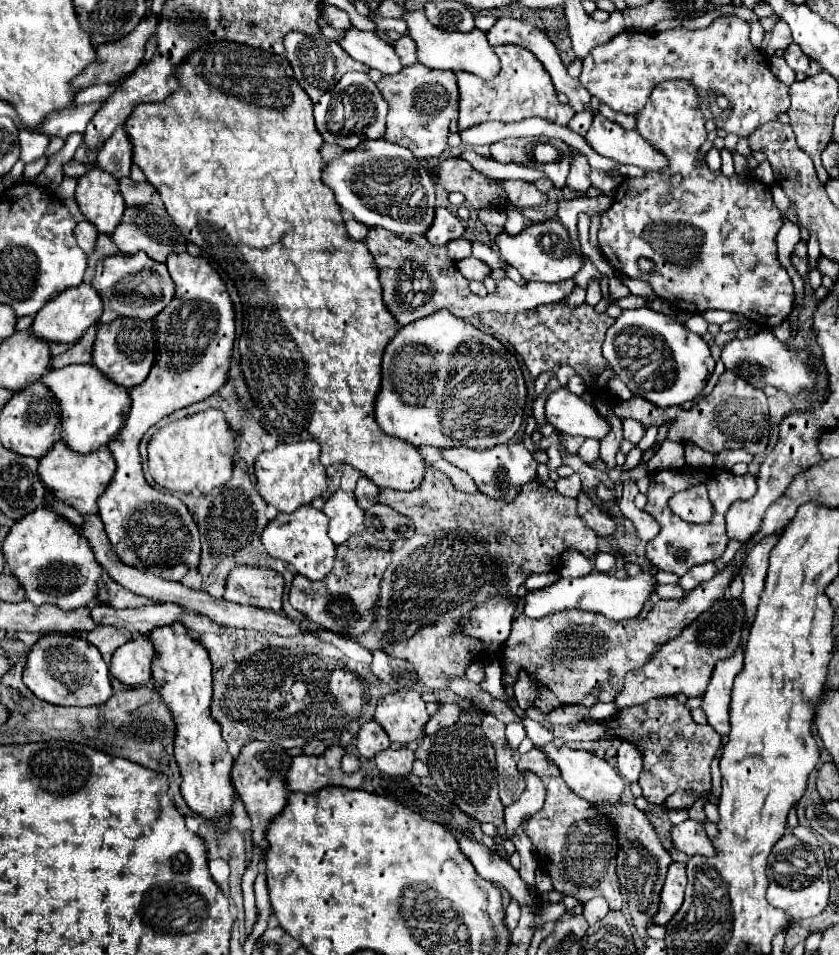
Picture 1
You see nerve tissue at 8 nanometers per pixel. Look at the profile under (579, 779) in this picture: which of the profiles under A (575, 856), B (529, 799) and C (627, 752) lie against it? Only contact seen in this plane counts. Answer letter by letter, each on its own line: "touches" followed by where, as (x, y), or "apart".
A: touches (565, 782)
B: apart
C: touches (618, 772)

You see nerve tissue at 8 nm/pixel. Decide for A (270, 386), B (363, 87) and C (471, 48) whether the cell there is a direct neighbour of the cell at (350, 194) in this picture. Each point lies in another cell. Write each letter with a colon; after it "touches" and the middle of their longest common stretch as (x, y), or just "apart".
A: touches (332, 190)
B: touches (363, 142)
C: apart

